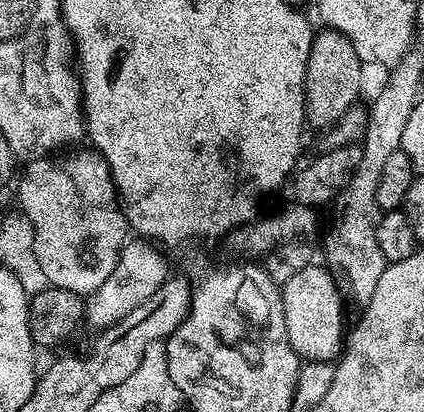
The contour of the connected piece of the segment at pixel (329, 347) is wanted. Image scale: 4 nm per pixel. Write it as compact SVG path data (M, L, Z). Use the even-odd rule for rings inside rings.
M312 265L301 269L301 273L289 277L289 281L282 284L281 294L287 339L291 342L291 348L295 350L295 354L304 360L325 363L334 360L344 350L344 296L341 294L340 284L337 279L335 284L334 278L336 279L336 276L326 266Z

